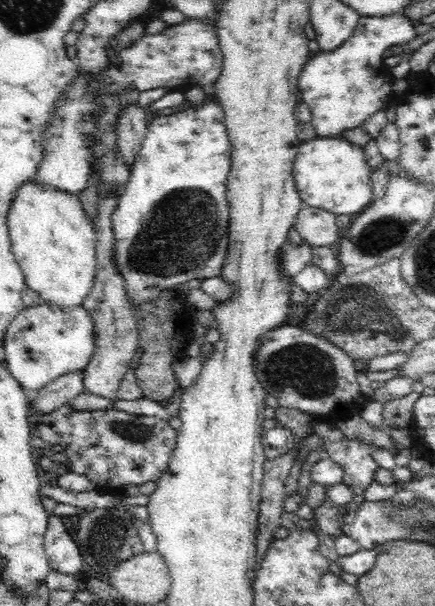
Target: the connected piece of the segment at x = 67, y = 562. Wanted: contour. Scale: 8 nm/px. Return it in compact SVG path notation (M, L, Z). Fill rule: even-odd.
M50 513L44 532L44 552L52 570L74 575L82 570L83 556L62 519Z

